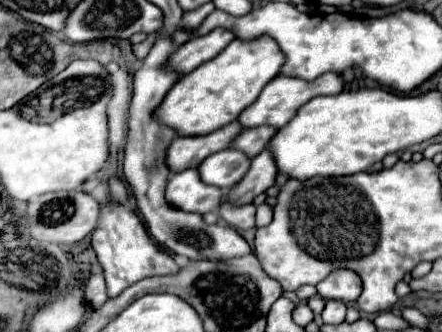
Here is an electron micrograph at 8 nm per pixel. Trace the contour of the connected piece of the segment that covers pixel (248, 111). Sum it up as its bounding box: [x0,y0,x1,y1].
[238,73,344,129]

